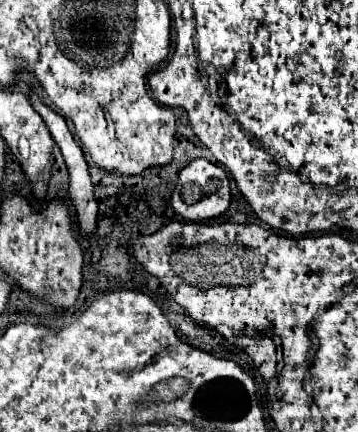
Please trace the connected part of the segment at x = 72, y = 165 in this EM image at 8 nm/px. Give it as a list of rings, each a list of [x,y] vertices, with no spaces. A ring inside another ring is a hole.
[[[31,93],[31,103],[33,103],[35,111],[41,113],[41,117],[43,117],[43,121],[47,123],[47,127],[49,127],[55,143],[59,145],[59,149],[61,149],[61,153],[63,153],[63,159],[65,159],[67,171],[69,171],[69,197],[71,197],[71,203],[73,203],[73,207],[75,207],[77,225],[79,225],[81,235],[83,235],[83,237],[89,237],[89,235],[95,231],[95,227],[97,227],[97,201],[95,201],[95,197],[93,197],[93,183],[91,183],[89,171],[87,171],[87,161],[85,161],[85,157],[83,157],[83,151],[81,151],[81,147],[75,143],[71,131],[67,129],[65,119],[63,119],[59,113],[55,113],[53,109],[49,109],[47,105],[43,105],[43,103],[39,101],[39,97],[37,97],[37,93]]]

